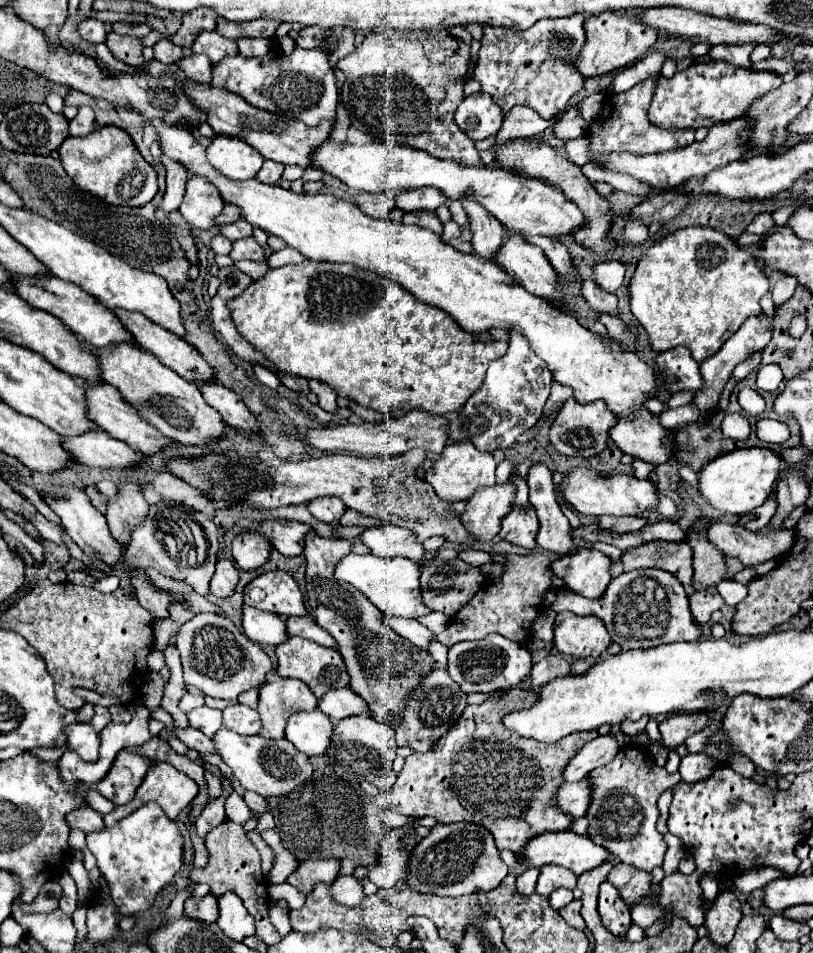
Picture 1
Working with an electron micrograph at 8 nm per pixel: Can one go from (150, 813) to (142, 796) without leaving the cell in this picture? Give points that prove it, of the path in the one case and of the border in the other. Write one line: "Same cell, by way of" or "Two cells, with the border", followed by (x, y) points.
Two cells, with the border (123, 820), (126, 816), (129, 816), (132, 812), (135, 812), (138, 808), (151, 801), (157, 802), (162, 807), (164, 814), (174, 820)

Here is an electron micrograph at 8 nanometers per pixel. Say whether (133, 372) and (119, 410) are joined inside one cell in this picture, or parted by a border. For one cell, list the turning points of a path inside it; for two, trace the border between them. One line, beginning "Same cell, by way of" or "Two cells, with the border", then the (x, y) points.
Two cells, with the border (105, 383), (116, 387), (122, 393), (124, 400), (134, 406), (142, 418), (148, 419), (150, 424), (158, 428), (164, 436), (175, 440), (176, 444)

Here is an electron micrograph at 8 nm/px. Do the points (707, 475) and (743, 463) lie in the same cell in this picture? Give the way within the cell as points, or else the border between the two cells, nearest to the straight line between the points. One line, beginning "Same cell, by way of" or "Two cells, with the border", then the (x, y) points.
Same cell, by way of (725, 464)

